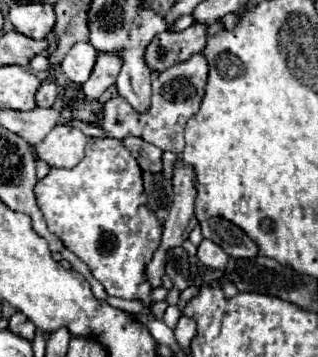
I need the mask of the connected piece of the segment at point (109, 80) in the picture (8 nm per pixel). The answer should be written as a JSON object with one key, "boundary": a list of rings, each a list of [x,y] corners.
{"boundary":[[[100,53],[90,79],[82,85],[82,91],[84,91],[86,99],[88,101],[100,99],[100,95],[110,85],[114,85],[116,77],[118,77],[118,69],[122,69],[122,57],[110,55],[110,53]]]}

